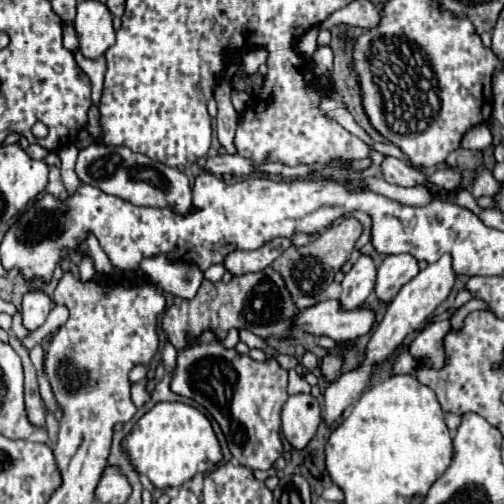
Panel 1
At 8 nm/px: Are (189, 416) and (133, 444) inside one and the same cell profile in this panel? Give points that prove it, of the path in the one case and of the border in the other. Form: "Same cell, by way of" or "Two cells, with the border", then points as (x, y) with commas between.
Same cell, by way of (165, 435)

